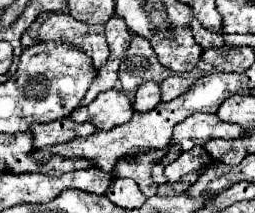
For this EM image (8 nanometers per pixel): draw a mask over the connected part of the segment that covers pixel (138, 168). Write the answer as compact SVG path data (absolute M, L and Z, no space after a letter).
M173 141L167 145L167 149L161 149L161 151L153 151L153 153L143 153L141 157L137 157L135 161L121 161L117 167L115 167L115 177L131 177L137 181L137 185L141 187L141 191L145 191L145 195L155 195L157 191L157 183L151 179L151 169L153 165L163 159L167 153L169 153L169 147L173 145Z

